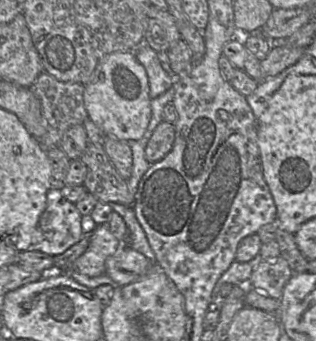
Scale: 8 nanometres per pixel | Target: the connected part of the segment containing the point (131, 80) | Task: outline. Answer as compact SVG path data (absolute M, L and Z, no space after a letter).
M132 51L108 54L85 84L84 106L88 118L106 135L122 141L140 140L152 117L149 82L145 68Z

